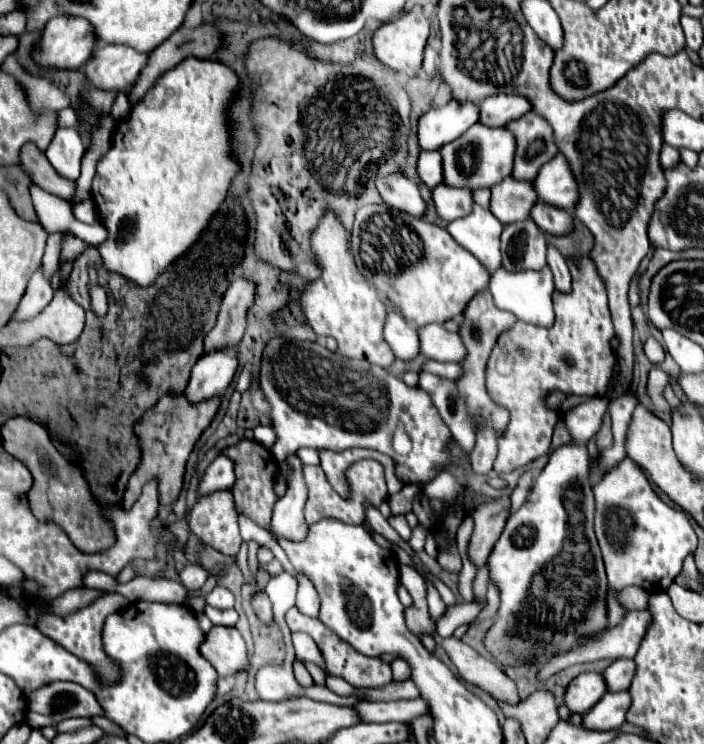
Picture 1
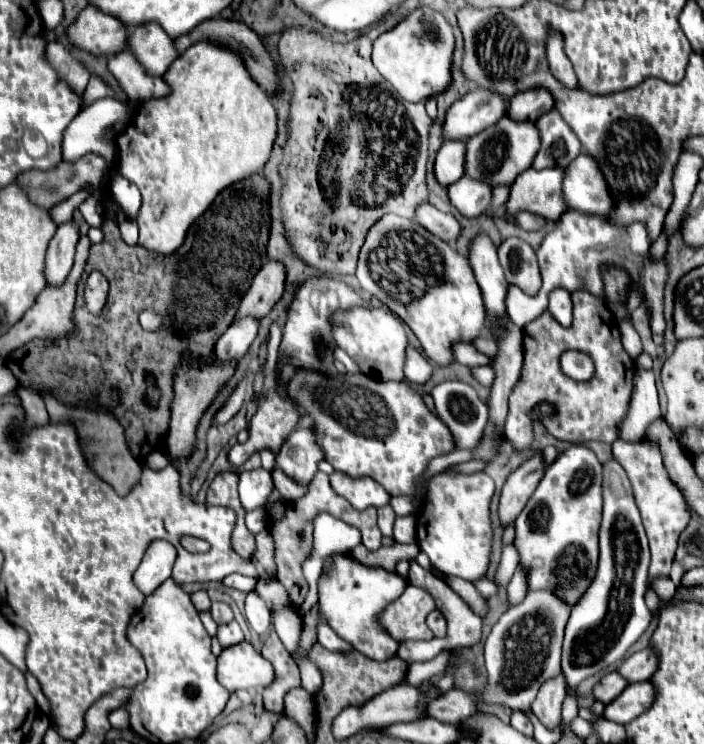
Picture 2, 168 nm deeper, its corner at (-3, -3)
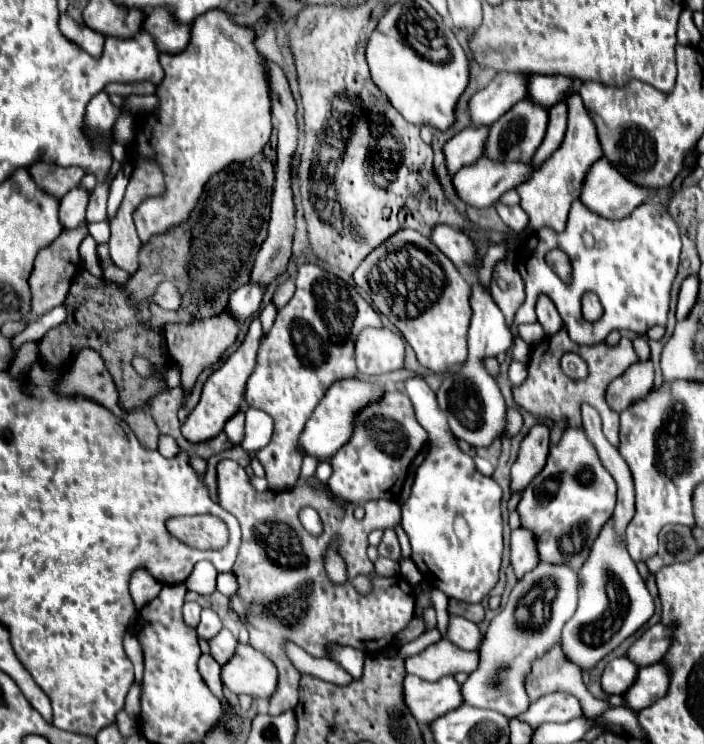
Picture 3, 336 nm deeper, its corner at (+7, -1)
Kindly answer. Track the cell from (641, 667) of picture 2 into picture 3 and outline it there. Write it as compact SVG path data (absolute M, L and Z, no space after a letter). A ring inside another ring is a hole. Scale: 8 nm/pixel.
M654 624L652 628L648 628L626 652L626 658L632 660L638 668L656 664L658 660L662 660L664 652L670 646L670 628L662 626L662 624Z

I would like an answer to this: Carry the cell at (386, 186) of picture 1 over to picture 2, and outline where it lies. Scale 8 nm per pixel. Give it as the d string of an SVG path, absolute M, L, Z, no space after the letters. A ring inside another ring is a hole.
M424 204L416 210L416 222L444 242L454 242L460 236L458 220L452 214L446 214L430 204Z

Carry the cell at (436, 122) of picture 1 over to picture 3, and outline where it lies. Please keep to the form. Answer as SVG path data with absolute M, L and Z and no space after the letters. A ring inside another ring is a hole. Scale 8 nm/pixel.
M496 74L494 80L484 88L478 90L470 102L468 102L468 114L472 120L472 126L490 126L492 122L496 122L504 112L508 112L508 108L512 108L512 104L520 102L522 98L526 98L526 78L524 76L512 76L512 74Z

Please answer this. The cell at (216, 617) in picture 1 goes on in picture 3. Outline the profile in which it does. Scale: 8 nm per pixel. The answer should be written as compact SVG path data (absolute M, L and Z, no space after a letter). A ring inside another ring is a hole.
M222 628L214 638L208 640L208 644L210 644L210 652L212 652L214 660L216 660L218 664L226 664L226 660L232 658L238 642L236 642L236 638L232 636L230 630Z

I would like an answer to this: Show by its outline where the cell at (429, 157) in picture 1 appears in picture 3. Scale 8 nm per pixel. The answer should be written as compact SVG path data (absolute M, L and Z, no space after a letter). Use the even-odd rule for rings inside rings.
M464 128L456 136L452 136L444 144L444 160L446 168L452 174L456 174L460 168L474 164L482 152L484 152L484 136L488 134L488 128Z

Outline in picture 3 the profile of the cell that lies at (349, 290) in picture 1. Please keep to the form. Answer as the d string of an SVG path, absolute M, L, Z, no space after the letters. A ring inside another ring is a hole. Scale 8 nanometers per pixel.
M364 328L356 340L356 366L364 374L384 374L402 368L404 340L388 328Z

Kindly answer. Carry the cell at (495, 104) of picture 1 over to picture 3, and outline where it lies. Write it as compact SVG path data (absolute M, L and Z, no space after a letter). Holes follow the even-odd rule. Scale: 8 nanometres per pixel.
M532 74L528 78L528 96L534 104L540 104L542 108L550 108L556 102L562 102L564 96L574 88L572 78L566 76L542 76Z

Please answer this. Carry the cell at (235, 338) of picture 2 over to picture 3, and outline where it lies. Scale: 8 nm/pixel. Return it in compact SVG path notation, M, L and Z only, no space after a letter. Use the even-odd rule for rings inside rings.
M246 284L244 288L238 288L236 292L232 292L226 312L238 324L242 324L246 318L250 318L250 316L254 316L258 312L260 302L262 302L262 294L264 294L264 290L260 286Z

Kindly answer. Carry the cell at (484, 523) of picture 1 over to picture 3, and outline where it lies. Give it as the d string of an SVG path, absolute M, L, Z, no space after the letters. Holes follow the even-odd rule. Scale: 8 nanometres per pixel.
M536 424L524 436L518 458L510 472L510 494L522 492L544 468L548 456L548 438L550 438L550 430L542 424Z

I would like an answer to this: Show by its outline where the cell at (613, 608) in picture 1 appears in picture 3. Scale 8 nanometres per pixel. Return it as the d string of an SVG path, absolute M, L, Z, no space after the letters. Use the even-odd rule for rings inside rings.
M614 518L602 526L588 560L578 572L578 578L578 610L564 624L562 652L578 668L590 670L650 620L654 614L654 600L636 570L636 562L628 554L626 538L614 530Z

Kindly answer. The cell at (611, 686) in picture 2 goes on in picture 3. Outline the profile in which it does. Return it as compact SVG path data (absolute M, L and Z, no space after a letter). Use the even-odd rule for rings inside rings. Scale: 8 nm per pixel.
M614 658L602 672L602 690L606 694L624 694L634 682L638 668L628 658Z

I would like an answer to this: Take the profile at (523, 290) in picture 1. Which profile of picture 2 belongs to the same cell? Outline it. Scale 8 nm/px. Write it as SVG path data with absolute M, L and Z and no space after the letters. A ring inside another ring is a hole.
M568 210L556 228L548 232L536 250L540 273L542 276L542 286L536 296L526 296L522 294L516 286L510 286L508 298L506 298L506 308L510 314L510 320L524 330L528 322L534 318L542 316L548 308L548 294L554 288L564 288L568 292L576 292L578 288L586 286L596 298L602 298L602 302L608 304L606 294L604 294L604 280L602 272L606 266L616 266L626 270L630 276L630 290L638 286L642 296L646 298L646 308L650 314L650 328L654 334L664 334L666 330L666 320L664 320L664 286L668 280L668 264L666 256L664 258L652 258L650 254L650 238L646 232L646 226L640 222L630 224L630 226L618 226L608 222L602 216L592 216L584 214L578 210Z

